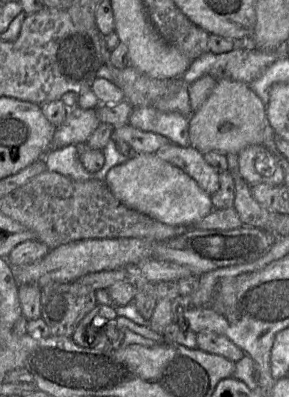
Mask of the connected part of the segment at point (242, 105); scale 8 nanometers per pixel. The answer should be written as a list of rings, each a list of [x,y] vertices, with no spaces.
[[[218,79],[205,102],[189,117],[189,146],[203,154],[217,151],[237,155],[247,146],[261,145],[266,126],[266,106],[248,84]]]

